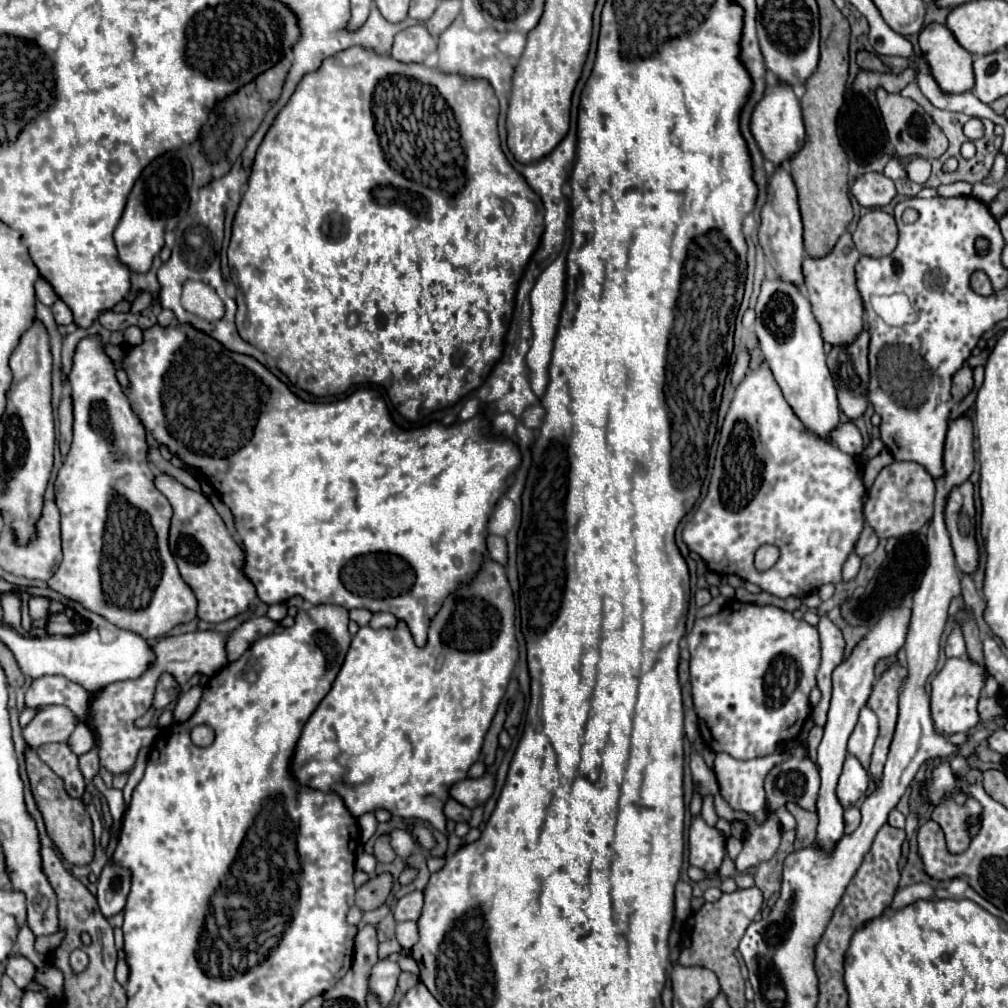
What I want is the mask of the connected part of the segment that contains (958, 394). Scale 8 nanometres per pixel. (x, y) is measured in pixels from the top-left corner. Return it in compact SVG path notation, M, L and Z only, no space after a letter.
M962 365L952 377L952 397L956 403L960 403L970 391L972 391L972 367Z

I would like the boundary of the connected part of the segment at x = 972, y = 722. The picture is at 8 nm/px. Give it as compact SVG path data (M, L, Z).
M971 661L966 667L951 670L948 672L940 672L932 679L932 693L930 693L930 713L932 713L932 721L934 721L934 729L938 735L950 737L954 733L960 731L970 731L972 727L978 725L978 697L980 697L980 689L984 687L986 675L984 669Z

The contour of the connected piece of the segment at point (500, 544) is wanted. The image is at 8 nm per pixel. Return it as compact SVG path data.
M489 534L487 537L487 549L489 557L505 566L508 560L507 543L504 537Z

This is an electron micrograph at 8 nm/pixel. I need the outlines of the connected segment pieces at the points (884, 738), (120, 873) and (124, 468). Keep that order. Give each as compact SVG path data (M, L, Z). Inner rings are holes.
M894 661L890 663L880 679L874 683L872 695L868 699L868 707L880 719L880 735L874 745L872 763L870 763L870 777L876 781L880 779L880 771L884 769L884 759L888 755L888 747L894 735L896 719L898 719L898 687L906 677L906 669Z
M112 861L104 867L100 879L98 879L98 893L96 901L100 907L100 913L104 917L112 917L124 909L126 897L130 891L130 875L124 871L124 867L116 867Z
M98 335L84 337L74 353L74 365L68 373L74 405L74 439L56 479L56 505L62 515L62 551L64 559L48 585L146 641L166 637L180 623L196 617L196 597L180 579L176 561L168 551L168 523L172 507L154 487L154 473L148 467L146 429L132 411L126 393L116 379L116 367L104 353Z

